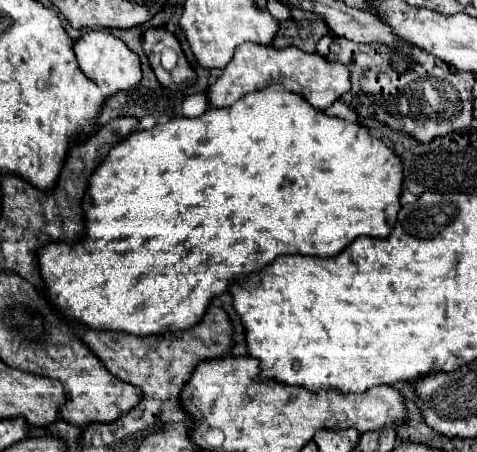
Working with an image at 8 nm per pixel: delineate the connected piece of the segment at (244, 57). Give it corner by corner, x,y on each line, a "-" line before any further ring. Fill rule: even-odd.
243,43
237,47
233,59
223,69
221,77
209,87
207,103
209,107
231,107
243,95
269,85
285,85
287,89
305,97
315,109
321,109
321,111
327,109
335,99
339,99
343,93
351,89
347,67
339,63
331,63
317,53
309,55
297,47
275,49
271,45
265,47
255,43

